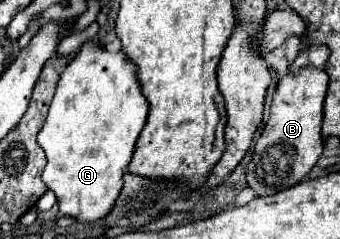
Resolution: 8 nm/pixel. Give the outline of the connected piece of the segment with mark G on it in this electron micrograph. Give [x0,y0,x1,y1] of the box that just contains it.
[37,40,149,222]

